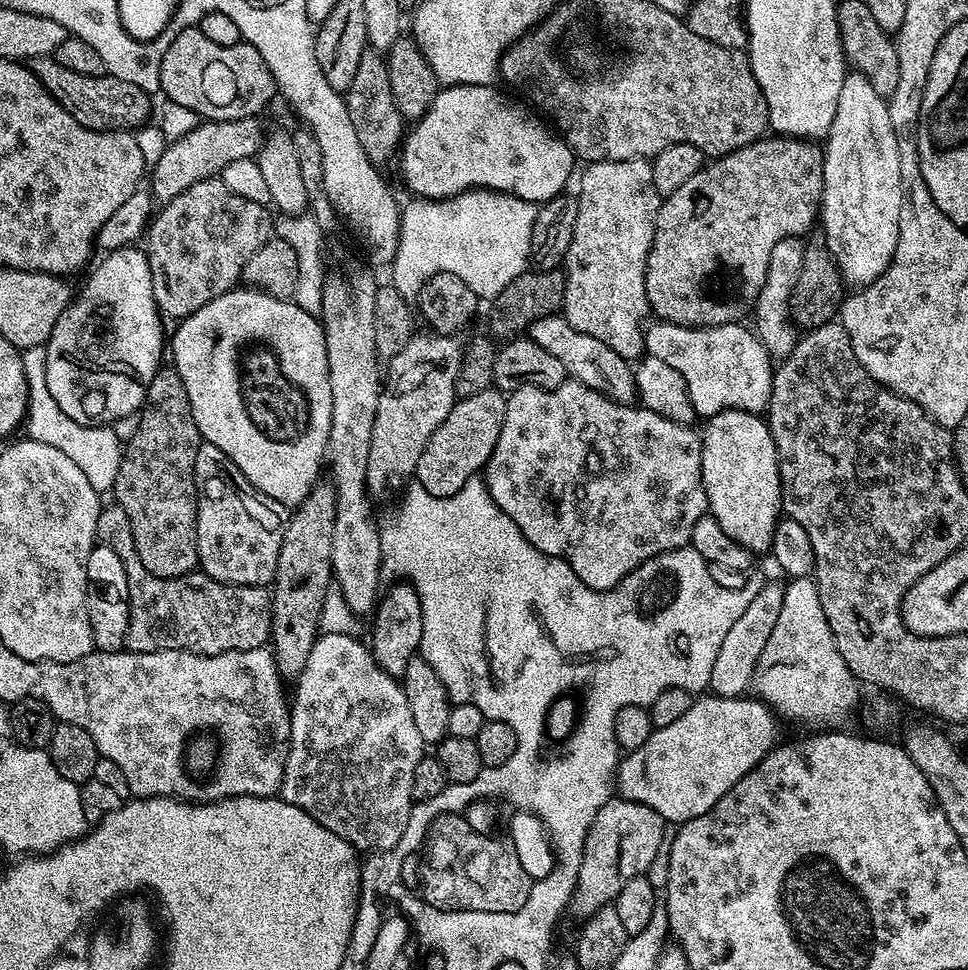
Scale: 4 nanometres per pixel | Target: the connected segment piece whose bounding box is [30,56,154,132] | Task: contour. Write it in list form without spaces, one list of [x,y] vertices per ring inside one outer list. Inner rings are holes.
[[[34,56],[30,61],[33,74],[42,82],[42,86],[62,107],[71,114],[75,120],[82,122],[90,130],[99,132],[118,132],[121,130],[136,130],[139,124],[144,124],[148,120],[148,115],[153,115],[154,104],[150,101],[149,93],[144,92],[134,82],[122,82],[122,78],[114,78],[107,74],[102,76],[83,76],[74,74],[74,70],[66,70],[66,66],[58,66],[58,62],[52,56]]]

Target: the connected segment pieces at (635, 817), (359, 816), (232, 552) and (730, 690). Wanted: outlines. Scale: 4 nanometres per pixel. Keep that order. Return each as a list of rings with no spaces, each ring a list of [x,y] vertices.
[[[613,798],[604,803],[602,810],[598,810],[598,814],[586,834],[584,857],[582,866],[578,870],[576,888],[572,891],[570,912],[580,916],[579,918],[590,917],[600,908],[609,907],[622,890],[622,886],[626,886],[626,882],[630,882],[630,878],[645,875],[650,862],[654,862],[654,854],[658,854],[658,846],[662,846],[665,827],[666,822],[663,818],[654,810],[650,810],[650,806],[642,806],[642,802]]]
[[[329,632],[316,637],[306,666],[294,682],[296,697],[290,700],[292,743],[278,795],[306,810],[310,818],[322,822],[326,830],[334,830],[338,838],[350,842],[361,853],[383,854],[398,846],[406,822],[410,822],[414,770],[426,755],[426,745],[422,734],[418,734],[410,702],[406,702],[403,683],[386,674],[374,662],[371,647],[356,639],[355,635]]]
[[[201,443],[198,458],[194,462],[196,475],[196,558],[199,567],[218,582],[242,586],[268,586],[273,583],[282,548],[285,517],[280,517],[275,507],[252,487],[242,470],[218,446]]]
[[[765,583],[757,597],[746,606],[746,610],[730,626],[726,638],[722,638],[722,647],[718,649],[718,658],[714,658],[714,670],[710,670],[708,688],[722,698],[734,698],[745,695],[752,687],[754,670],[758,666],[758,658],[762,658],[762,650],[778,622],[778,610],[782,610],[784,584]]]

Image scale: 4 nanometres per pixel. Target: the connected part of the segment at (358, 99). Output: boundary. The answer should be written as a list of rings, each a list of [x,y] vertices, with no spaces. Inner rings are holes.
[[[371,46],[364,49],[346,99],[350,122],[354,122],[354,130],[358,133],[358,142],[362,142],[362,150],[366,150],[366,158],[377,166],[388,164],[391,160],[393,163],[406,135],[406,121],[394,102],[394,90],[390,90],[390,70],[385,53]]]

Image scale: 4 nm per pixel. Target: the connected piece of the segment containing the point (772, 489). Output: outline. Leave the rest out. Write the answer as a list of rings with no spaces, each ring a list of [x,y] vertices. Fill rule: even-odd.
[[[726,410],[716,416],[707,417],[700,437],[702,454],[702,482],[708,499],[708,512],[746,550],[753,554],[767,553],[772,547],[776,524],[782,518],[780,503],[780,463],[774,446],[774,438],[768,429],[768,421],[763,415],[742,410]]]

